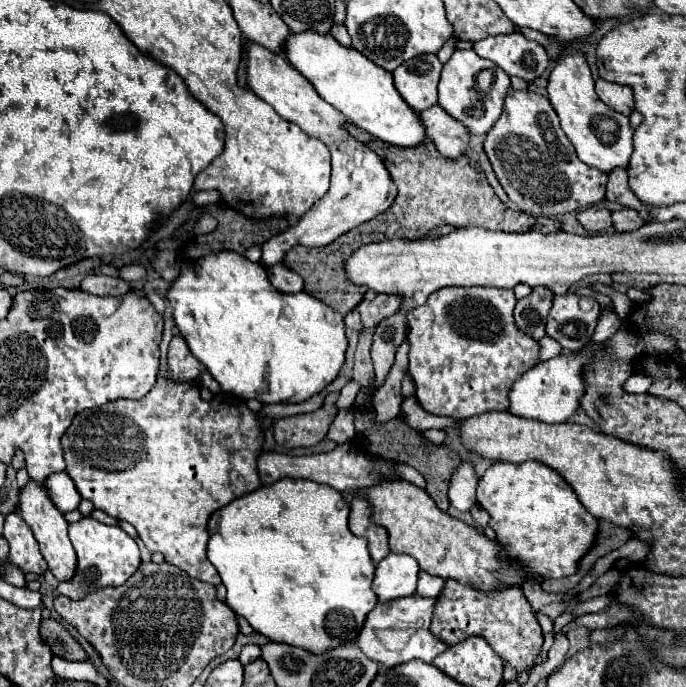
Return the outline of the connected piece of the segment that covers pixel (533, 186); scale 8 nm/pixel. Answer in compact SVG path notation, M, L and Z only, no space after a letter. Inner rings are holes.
M509 89L499 121L483 139L483 149L509 199L525 213L563 215L605 199L607 175L579 161L547 97L531 89Z

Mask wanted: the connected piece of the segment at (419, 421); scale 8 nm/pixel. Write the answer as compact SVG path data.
M409 397L403 403L403 419L407 419L405 423L409 427L417 427L419 431L427 431L427 429L433 429L433 427L445 429L445 427L455 427L457 425L457 419L453 419L453 417L435 417L431 413L423 411L415 397Z

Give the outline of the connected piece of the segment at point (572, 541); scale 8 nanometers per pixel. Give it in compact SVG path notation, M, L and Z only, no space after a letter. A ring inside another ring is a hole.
M497 461L493 463L485 471L485 475L479 479L477 501L489 511L491 515L489 525L497 533L497 539L503 545L507 545L505 553L513 559L519 557L519 561L523 561L535 577L561 579L567 575L575 575L581 559L589 553L589 549L595 543L595 537L599 535L599 519L595 519L581 505L571 485L555 469L539 461L525 461L525 463Z

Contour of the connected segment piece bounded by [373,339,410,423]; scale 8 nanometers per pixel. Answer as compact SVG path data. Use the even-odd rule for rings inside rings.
M405 339L397 349L395 365L391 367L391 371L389 371L387 379L383 381L383 385L373 395L373 409L377 411L377 423L389 421L391 417L397 417L401 413L401 403L405 401L405 397L401 395L401 379L407 371L407 353L409 353L409 349L409 341Z

